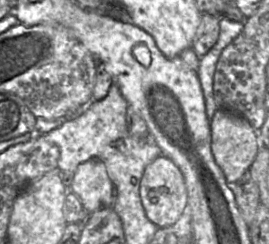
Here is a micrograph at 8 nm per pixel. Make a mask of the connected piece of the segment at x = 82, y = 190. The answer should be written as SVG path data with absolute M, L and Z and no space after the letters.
M91 158L78 165L68 178L68 187L90 213L113 207L114 185L105 164L98 158Z

